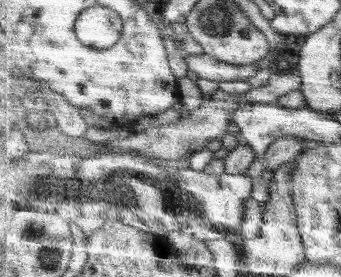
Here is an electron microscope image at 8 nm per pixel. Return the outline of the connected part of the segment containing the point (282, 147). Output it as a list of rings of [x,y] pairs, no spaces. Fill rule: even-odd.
[[[288,136],[278,139],[268,150],[264,158],[257,158],[256,162],[246,170],[248,175],[256,181],[264,181],[264,173],[268,169],[278,170],[282,165],[293,162],[305,150],[304,137]]]

